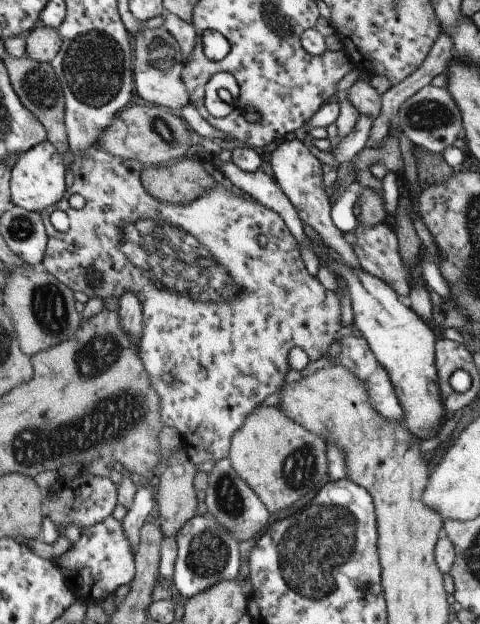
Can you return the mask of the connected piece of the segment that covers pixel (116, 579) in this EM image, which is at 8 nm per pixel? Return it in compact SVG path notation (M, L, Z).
M111 515L95 526L83 528L80 530L80 537L73 541L72 545L67 552L52 561L56 562L63 581L74 597L78 597L86 606L103 602L114 594L119 586L130 585L133 581L136 574L135 552L125 536L123 522L119 518Z

